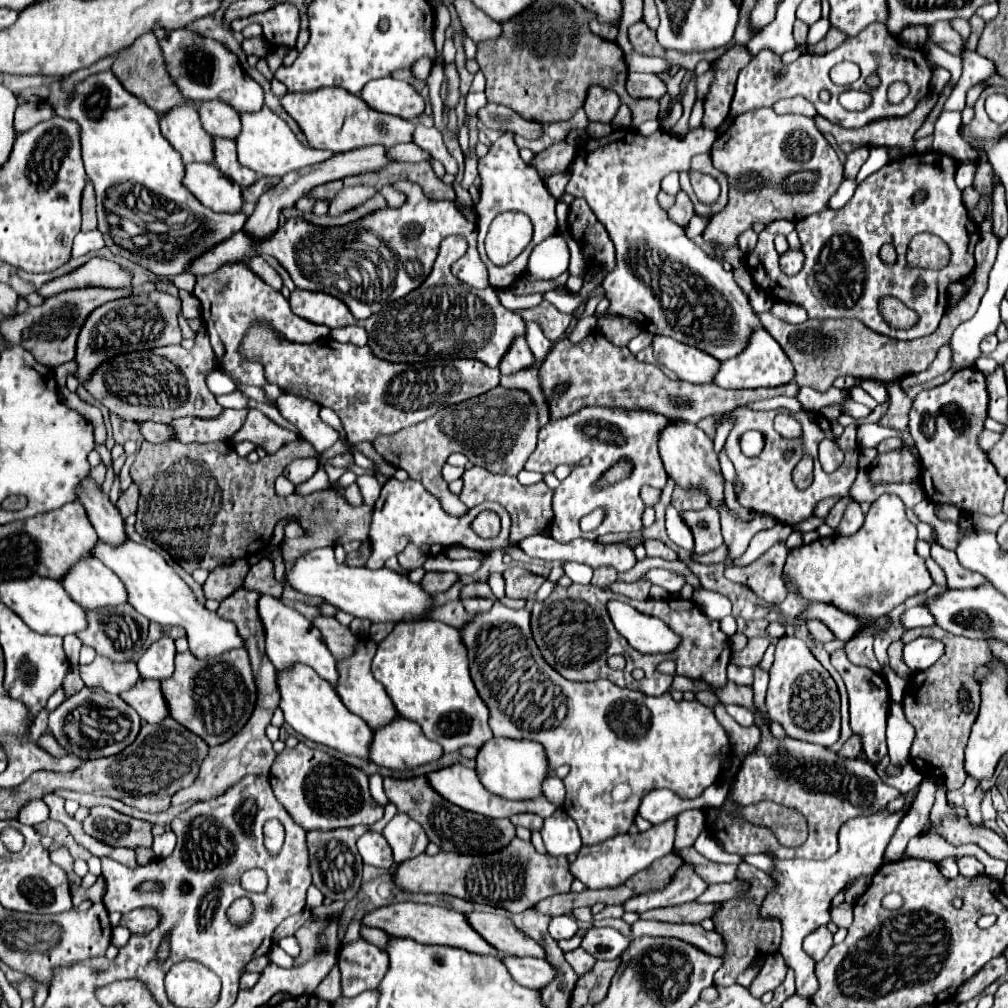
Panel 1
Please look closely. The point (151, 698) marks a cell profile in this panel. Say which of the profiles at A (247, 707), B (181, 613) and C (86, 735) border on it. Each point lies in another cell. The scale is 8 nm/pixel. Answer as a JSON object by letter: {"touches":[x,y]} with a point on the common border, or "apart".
{"A":{"touches":[164,698]},"B":"apart","C":{"touches":[130,706]}}

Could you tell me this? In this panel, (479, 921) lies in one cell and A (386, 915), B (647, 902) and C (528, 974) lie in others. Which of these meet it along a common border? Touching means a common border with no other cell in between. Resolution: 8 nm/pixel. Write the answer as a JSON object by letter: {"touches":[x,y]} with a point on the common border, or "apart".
{"A":{"touches":[482,936]},"B":"apart","C":{"touches":[525,956]}}

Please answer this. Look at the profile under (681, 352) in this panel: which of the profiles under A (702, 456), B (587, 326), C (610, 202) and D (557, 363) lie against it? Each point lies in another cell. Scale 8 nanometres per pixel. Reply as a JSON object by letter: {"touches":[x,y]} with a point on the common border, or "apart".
{"A":"apart","B":"apart","C":{"touches":[689,345]},"D":{"touches":[694,383]}}

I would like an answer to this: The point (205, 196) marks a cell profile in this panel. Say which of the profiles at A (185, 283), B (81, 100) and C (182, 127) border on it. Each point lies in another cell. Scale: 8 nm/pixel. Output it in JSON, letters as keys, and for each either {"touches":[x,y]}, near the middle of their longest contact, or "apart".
{"A":"apart","B":{"touches":[200,201]},"C":{"touches":[199,162]}}

